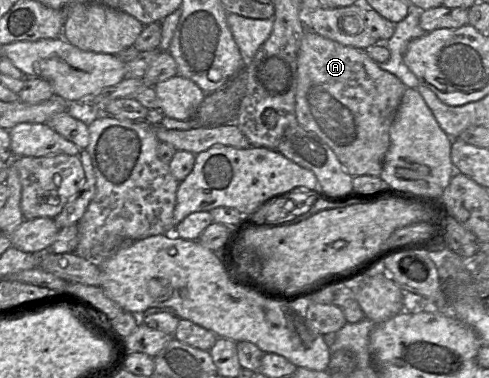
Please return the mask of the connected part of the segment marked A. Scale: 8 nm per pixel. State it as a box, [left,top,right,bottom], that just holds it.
[296,30,408,176]

